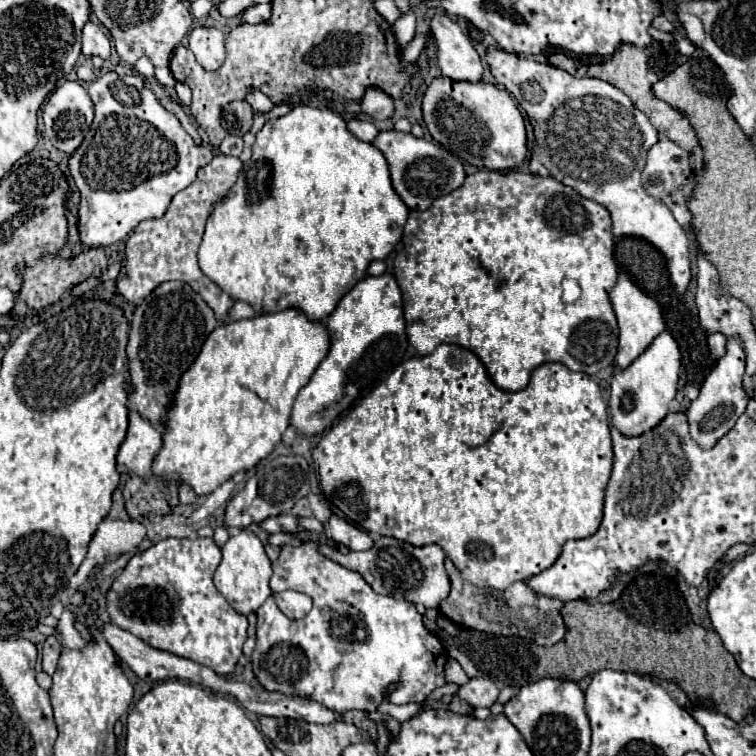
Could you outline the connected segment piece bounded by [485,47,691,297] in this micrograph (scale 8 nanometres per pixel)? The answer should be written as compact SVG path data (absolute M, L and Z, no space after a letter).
M487 47L485 63L497 83L503 85L529 115L535 131L529 171L555 177L585 199L601 203L611 213L615 237L639 237L657 247L667 259L675 293L683 297L691 283L691 239L675 221L673 213L663 209L663 203L641 187L645 153L659 139L649 119L633 109L631 99L607 81L591 77L577 79L559 67L521 59L499 47Z

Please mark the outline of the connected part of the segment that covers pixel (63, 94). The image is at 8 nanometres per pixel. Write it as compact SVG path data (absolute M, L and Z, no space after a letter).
M63 81L59 87L51 93L45 109L43 109L43 121L45 121L45 135L47 139L63 153L73 153L85 135L89 133L89 127L93 123L93 101L83 89L79 81Z

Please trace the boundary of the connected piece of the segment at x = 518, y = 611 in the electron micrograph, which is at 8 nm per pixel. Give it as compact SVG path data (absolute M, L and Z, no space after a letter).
M449 557L445 559L445 569L451 581L451 593L439 605L439 609L453 623L461 627L493 633L493 635L517 635L517 637L533 639L539 645L555 645L557 641L563 639L565 625L553 601L547 597L535 595L533 591L529 591L525 583L513 583L505 591L497 591L497 589L485 591L485 589L473 587L471 583L465 583Z

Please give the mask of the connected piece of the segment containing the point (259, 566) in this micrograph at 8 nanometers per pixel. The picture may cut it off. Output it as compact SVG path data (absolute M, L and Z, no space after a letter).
M247 529L233 535L225 543L223 559L213 575L215 587L221 591L221 595L235 607L237 613L247 617L249 613L255 613L265 603L265 599L271 595L269 579L271 579L271 561L265 555L263 543Z

